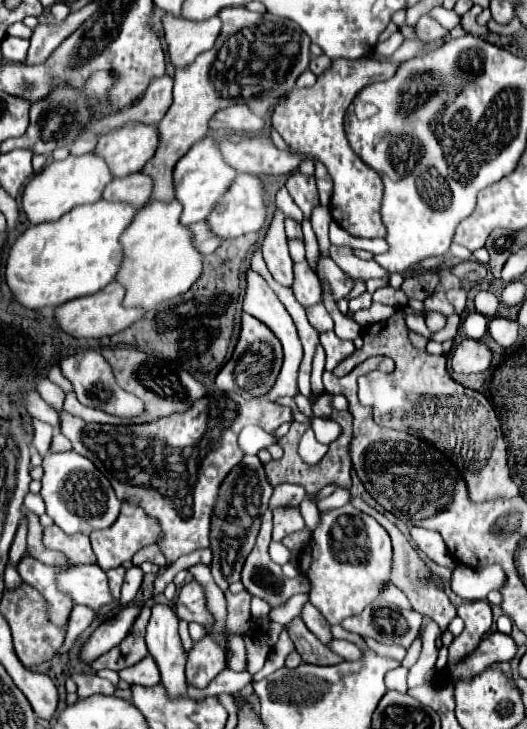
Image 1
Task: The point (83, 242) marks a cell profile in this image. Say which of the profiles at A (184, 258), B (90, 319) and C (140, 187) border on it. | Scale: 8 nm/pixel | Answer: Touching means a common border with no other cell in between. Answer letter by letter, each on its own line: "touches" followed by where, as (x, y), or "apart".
A: touches (122, 245)
B: touches (84, 295)
C: touches (120, 201)

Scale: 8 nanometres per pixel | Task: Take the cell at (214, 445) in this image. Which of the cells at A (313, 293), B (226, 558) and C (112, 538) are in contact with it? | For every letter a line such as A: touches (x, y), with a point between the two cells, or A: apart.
A: apart
B: touches (218, 497)
C: touches (147, 517)

